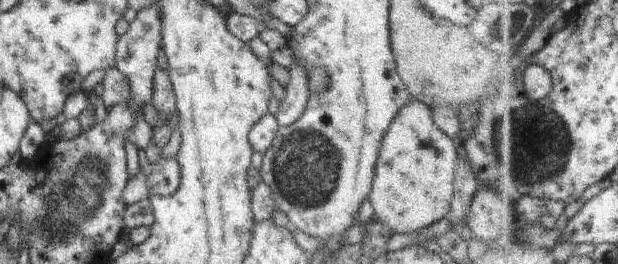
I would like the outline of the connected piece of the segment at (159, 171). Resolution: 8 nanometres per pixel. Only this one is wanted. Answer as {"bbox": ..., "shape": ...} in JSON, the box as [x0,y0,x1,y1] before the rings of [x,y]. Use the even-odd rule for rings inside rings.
{"bbox":[138,153,180,197],"shape":[[[145,153],[138,157],[140,171],[149,184],[150,196],[171,197],[180,186],[180,165],[177,158],[160,156],[156,162],[147,160]]]}

